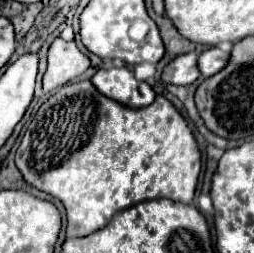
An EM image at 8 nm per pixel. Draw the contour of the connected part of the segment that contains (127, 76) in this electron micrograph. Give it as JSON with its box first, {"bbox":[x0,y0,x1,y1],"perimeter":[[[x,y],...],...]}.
{"bbox":[91,67,155,109],"perimeter":[[[127,67],[99,69],[91,77],[91,83],[105,97],[109,97],[125,107],[131,107],[131,109],[145,107],[145,105],[153,103],[153,99],[155,99],[155,91],[151,89],[151,85],[147,85],[145,81],[137,81],[133,71]]]}

